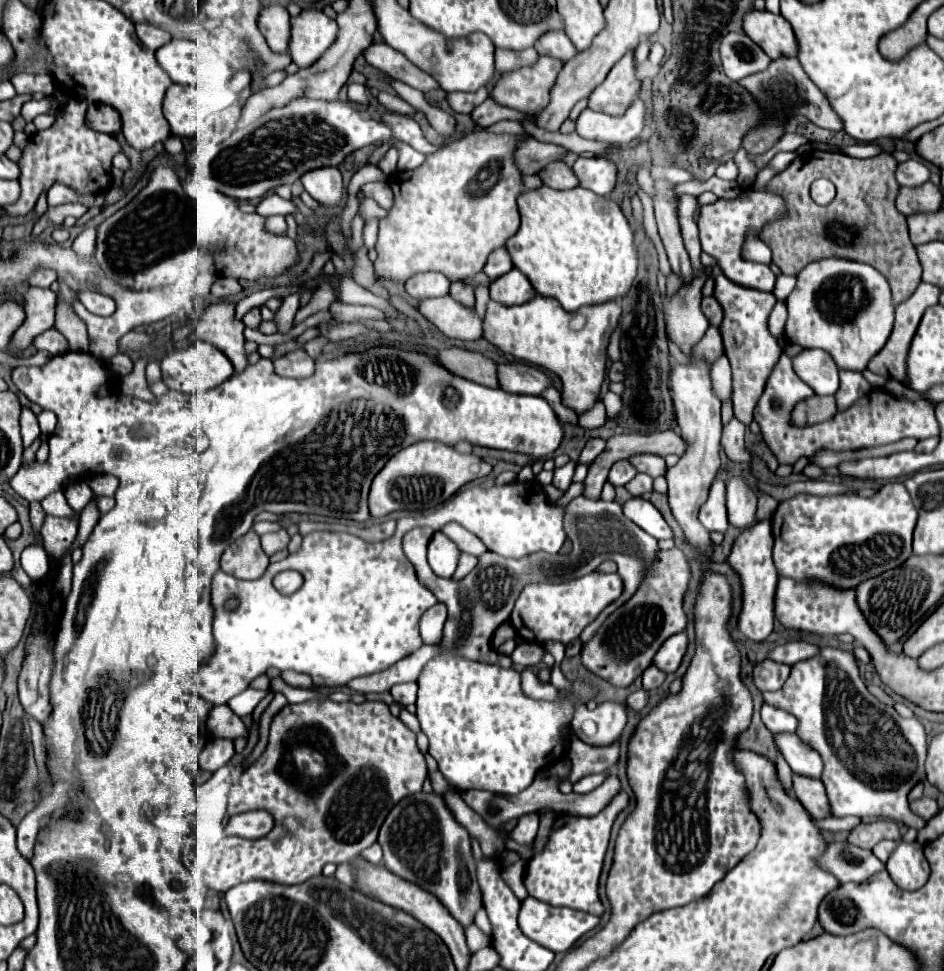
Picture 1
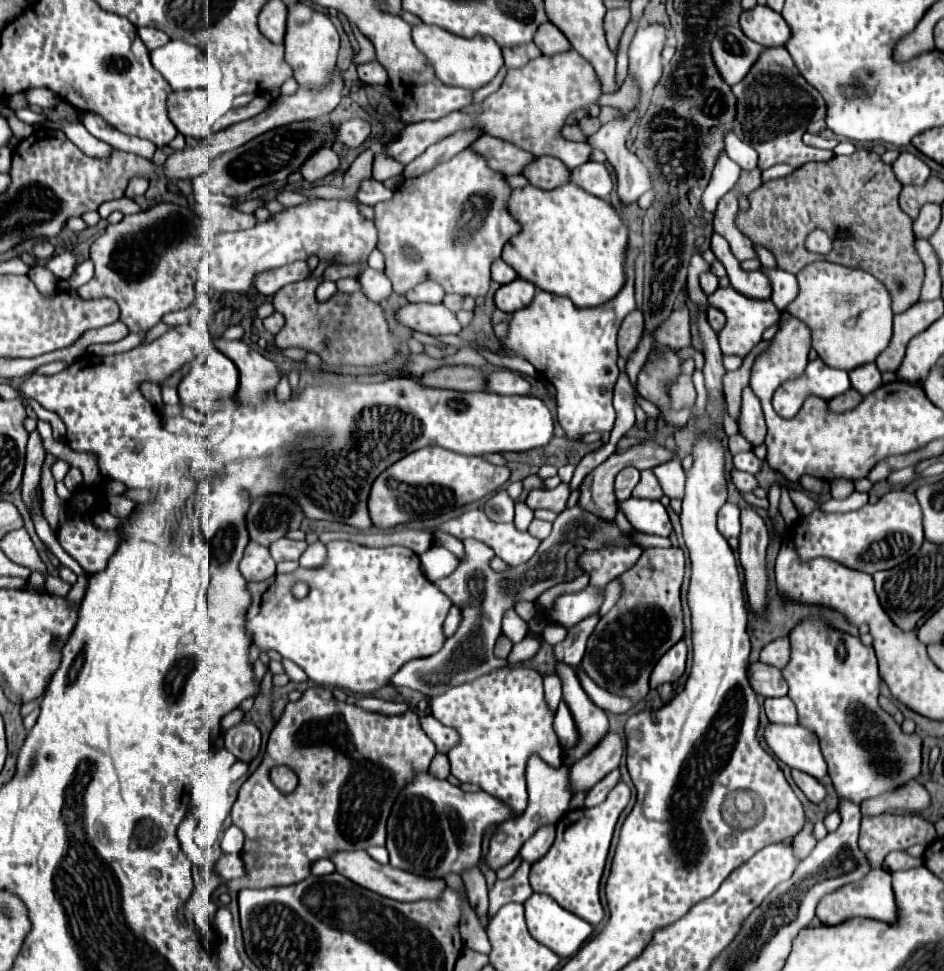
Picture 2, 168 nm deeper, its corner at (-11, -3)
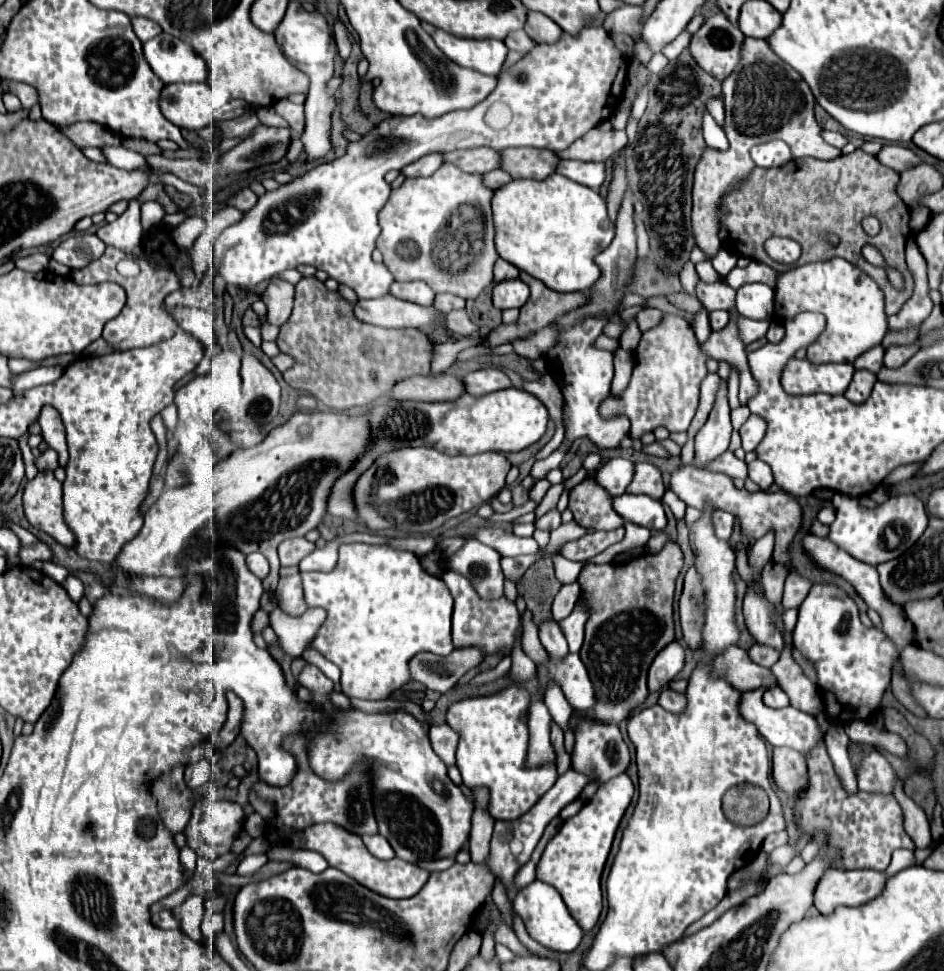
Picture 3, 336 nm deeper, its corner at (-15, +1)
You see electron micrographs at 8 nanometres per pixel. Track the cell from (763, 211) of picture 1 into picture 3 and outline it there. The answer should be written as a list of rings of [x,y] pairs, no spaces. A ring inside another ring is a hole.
[[[761,282],[745,284],[737,290],[737,306],[747,318],[771,318],[775,308],[775,292]]]

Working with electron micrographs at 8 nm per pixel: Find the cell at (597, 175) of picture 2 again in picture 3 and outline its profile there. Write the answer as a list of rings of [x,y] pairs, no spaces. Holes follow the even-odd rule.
[[[561,160],[557,166],[557,172],[573,182],[585,184],[599,192],[601,184],[605,182],[605,164],[593,164],[593,162],[579,162],[579,160]]]

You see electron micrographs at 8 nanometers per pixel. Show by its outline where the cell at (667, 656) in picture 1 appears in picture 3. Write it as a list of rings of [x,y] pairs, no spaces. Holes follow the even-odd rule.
[[[675,640],[663,648],[649,668],[649,692],[665,688],[685,666],[685,648]]]

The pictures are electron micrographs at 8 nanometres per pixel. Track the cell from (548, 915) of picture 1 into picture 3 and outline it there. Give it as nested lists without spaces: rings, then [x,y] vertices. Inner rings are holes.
[[[531,882],[531,886],[527,886],[527,890],[523,890],[523,894],[519,894],[519,898],[515,898],[513,902],[515,912],[523,918],[527,932],[533,940],[537,940],[541,946],[553,950],[553,952],[573,952],[581,938],[583,938],[583,928],[575,922],[575,918],[571,916],[569,908],[565,906],[563,898],[559,896],[559,892],[545,884],[545,882]]]

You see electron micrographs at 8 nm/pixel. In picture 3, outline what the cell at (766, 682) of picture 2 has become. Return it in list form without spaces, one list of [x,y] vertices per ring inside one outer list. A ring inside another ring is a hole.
[[[733,646],[723,654],[723,666],[727,666],[727,678],[731,678],[731,684],[739,690],[759,690],[763,686],[775,684],[775,676],[771,674],[769,668],[763,668],[755,664],[747,650]]]

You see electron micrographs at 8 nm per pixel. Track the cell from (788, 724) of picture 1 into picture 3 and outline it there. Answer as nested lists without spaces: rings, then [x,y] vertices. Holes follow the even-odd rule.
[[[773,686],[771,690],[767,690],[767,692],[763,694],[763,702],[765,702],[769,708],[785,708],[785,706],[791,706],[789,696],[787,696],[779,686]]]

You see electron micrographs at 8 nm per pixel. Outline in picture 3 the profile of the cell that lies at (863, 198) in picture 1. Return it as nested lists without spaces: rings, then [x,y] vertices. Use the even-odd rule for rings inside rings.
[[[857,148],[851,154],[841,154],[839,158],[827,162],[817,158],[795,158],[779,168],[757,168],[753,170],[751,178],[747,178],[747,186],[743,186],[743,190],[735,190],[735,194],[729,194],[727,200],[723,200],[723,222],[719,230],[721,246],[731,254],[747,258],[751,256],[753,260],[765,262],[777,272],[787,272],[807,262],[829,260],[831,256],[845,258],[851,264],[859,266],[879,284],[879,288],[885,294],[887,314],[897,314],[913,294],[913,276],[905,262],[909,210],[897,194],[897,184],[899,174],[861,148]],[[867,216],[875,216],[881,222],[881,232],[875,238],[869,238],[861,226],[861,220]],[[825,232],[839,234],[839,246],[831,248],[821,238],[821,234]],[[773,234],[791,238],[801,244],[803,252],[795,264],[779,264],[765,252],[763,244]],[[867,242],[879,248],[885,256],[885,262],[903,274],[903,292],[897,292],[889,284],[883,268],[869,264],[861,256],[861,248]]]

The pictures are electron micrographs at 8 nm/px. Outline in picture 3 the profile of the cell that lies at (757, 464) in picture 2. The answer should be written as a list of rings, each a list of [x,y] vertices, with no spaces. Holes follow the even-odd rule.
[[[753,460],[749,462],[749,478],[761,486],[761,490],[767,490],[771,484],[773,484],[773,474],[771,474],[771,468],[761,462],[761,460]]]

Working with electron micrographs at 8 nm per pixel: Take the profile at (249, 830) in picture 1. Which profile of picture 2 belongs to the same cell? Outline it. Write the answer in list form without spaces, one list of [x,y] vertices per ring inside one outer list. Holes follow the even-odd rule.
[[[229,826],[221,838],[221,850],[225,854],[239,854],[243,848],[243,832],[237,826]]]

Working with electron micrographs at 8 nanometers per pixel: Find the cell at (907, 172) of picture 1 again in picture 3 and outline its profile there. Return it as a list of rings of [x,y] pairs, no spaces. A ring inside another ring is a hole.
[[[897,144],[883,146],[883,150],[877,154],[877,158],[899,174],[905,170],[911,170],[913,166],[919,166],[923,162],[915,152],[911,152],[905,146],[897,146]]]

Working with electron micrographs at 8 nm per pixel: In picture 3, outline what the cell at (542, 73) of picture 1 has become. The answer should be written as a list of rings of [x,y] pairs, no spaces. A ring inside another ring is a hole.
[[[587,28],[575,38],[563,34],[563,38],[555,44],[537,44],[531,54],[525,54],[517,64],[499,74],[497,88],[487,96],[487,100],[479,102],[477,106],[469,110],[447,112],[439,118],[425,118],[421,114],[391,116],[375,126],[369,134],[365,134],[361,142],[349,142],[345,156],[333,162],[319,164],[305,176],[295,178],[279,190],[265,192],[237,224],[221,232],[219,240],[215,242],[210,265],[227,284],[233,284],[237,288],[253,288],[281,274],[283,270],[311,264],[317,270],[325,270],[337,282],[351,286],[359,298],[385,296],[389,294],[389,288],[395,280],[383,264],[375,264],[371,258],[375,240],[381,232],[377,214],[391,193],[391,186],[384,179],[385,172],[401,170],[403,166],[419,160],[431,150],[453,152],[471,146],[491,146],[495,150],[505,150],[531,146],[561,152],[615,112],[625,88],[625,76],[627,60],[619,54],[619,50],[613,46],[613,40],[603,28]],[[293,208],[301,212],[299,218],[295,216]]]

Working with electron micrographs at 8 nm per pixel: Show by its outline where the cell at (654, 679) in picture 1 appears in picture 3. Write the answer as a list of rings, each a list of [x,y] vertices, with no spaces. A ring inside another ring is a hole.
[[[665,688],[665,690],[661,690],[661,696],[659,696],[659,706],[663,706],[665,710],[669,710],[669,712],[681,712],[683,708],[685,708],[685,704],[687,704],[687,700],[685,700],[685,694],[679,694],[679,692],[675,692],[675,690],[671,690],[671,688]]]

